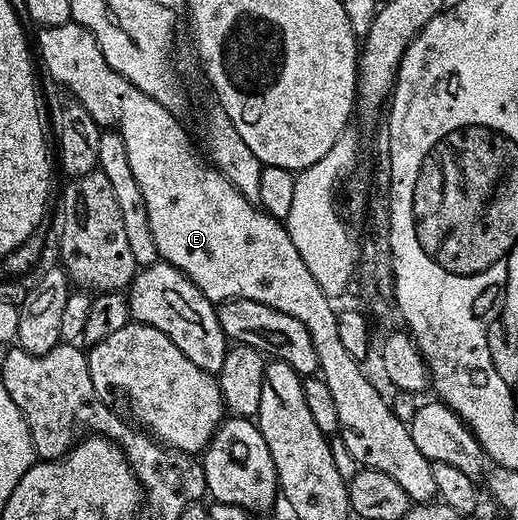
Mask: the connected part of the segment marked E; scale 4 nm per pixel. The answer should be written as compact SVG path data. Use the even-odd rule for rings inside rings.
M69 20L65 22L63 26L40 28L38 32L38 60L39 57L43 60L43 65L47 68L48 75L59 84L56 86L58 86L60 90L70 93L72 97L76 97L81 103L81 107L85 107L85 111L89 111L89 115L93 115L93 119L99 126L107 127L107 125L119 125L119 137L123 140L123 153L127 156L127 158L125 158L127 172L130 180L137 188L139 188L141 195L143 196L145 211L147 212L147 218L149 219L149 231L153 231L153 243L159 252L160 258L169 262L173 267L177 267L177 271L184 273L184 275L188 277L212 303L230 301L232 297L244 297L245 299L253 299L257 303L263 303L265 306L273 307L275 310L283 311L285 314L289 314L295 319L300 319L301 323L306 325L306 330L309 331L310 339L313 341L313 347L316 348L319 375L323 378L323 382L332 394L333 403L336 405L339 427L338 436L340 438L343 437L343 445L347 448L348 455L351 456L353 460L359 461L355 463L358 463L362 468L385 471L385 475L393 475L393 479L397 479L397 483L401 483L403 490L410 495L412 502L434 502L437 494L435 492L435 484L433 483L431 462L421 453L420 448L418 448L413 441L413 435L411 434L408 422L406 420L402 421L402 419L387 406L386 399L379 394L380 390L376 388L376 386L371 385L369 379L363 374L362 364L355 361L353 355L349 355L349 351L345 348L345 343L341 340L338 312L332 307L332 305L334 305L332 298L327 297L321 287L318 286L312 273L309 272L309 267L305 267L305 259L301 259L301 255L297 255L297 247L293 247L293 239L287 233L286 224L284 224L282 220L275 220L270 214L264 212L256 202L251 201L248 197L243 195L241 191L237 191L237 187L234 183L232 183L223 173L220 173L219 170L215 168L214 164L208 163L206 160L203 162L202 159L199 158L198 151L195 150L194 143L191 142L190 135L183 130L183 125L179 122L180 118L176 116L176 114L169 112L161 103L157 103L157 99L149 99L149 95L145 95L145 91L133 87L133 83L129 83L129 79L125 79L125 75L121 75L115 71L113 67L105 61L105 55L101 55L101 47L97 47L97 39L93 39L93 35L88 29L81 27L75 21Z

